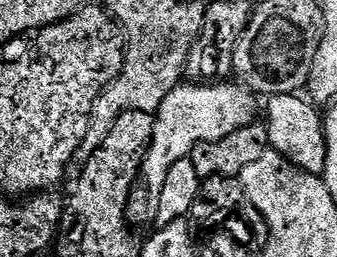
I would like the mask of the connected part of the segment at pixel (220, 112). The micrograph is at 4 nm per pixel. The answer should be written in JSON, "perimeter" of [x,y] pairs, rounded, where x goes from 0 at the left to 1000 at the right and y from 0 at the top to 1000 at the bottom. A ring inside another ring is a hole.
{"perimeter":[[[543,319],[487,381],[457,455],[457,502],[445,541],[445,576],[421,619],[415,658],[415,716],[424,739],[401,743],[392,786],[380,786],[380,864],[389,879],[407,872],[454,875],[466,848],[466,794],[475,747],[499,661],[561,611],[585,560],[635,553],[671,537],[700,506],[757,479],[772,436],[772,405],[757,362],[739,342],[718,339],[715,323],[653,327],[656,319]]]}

